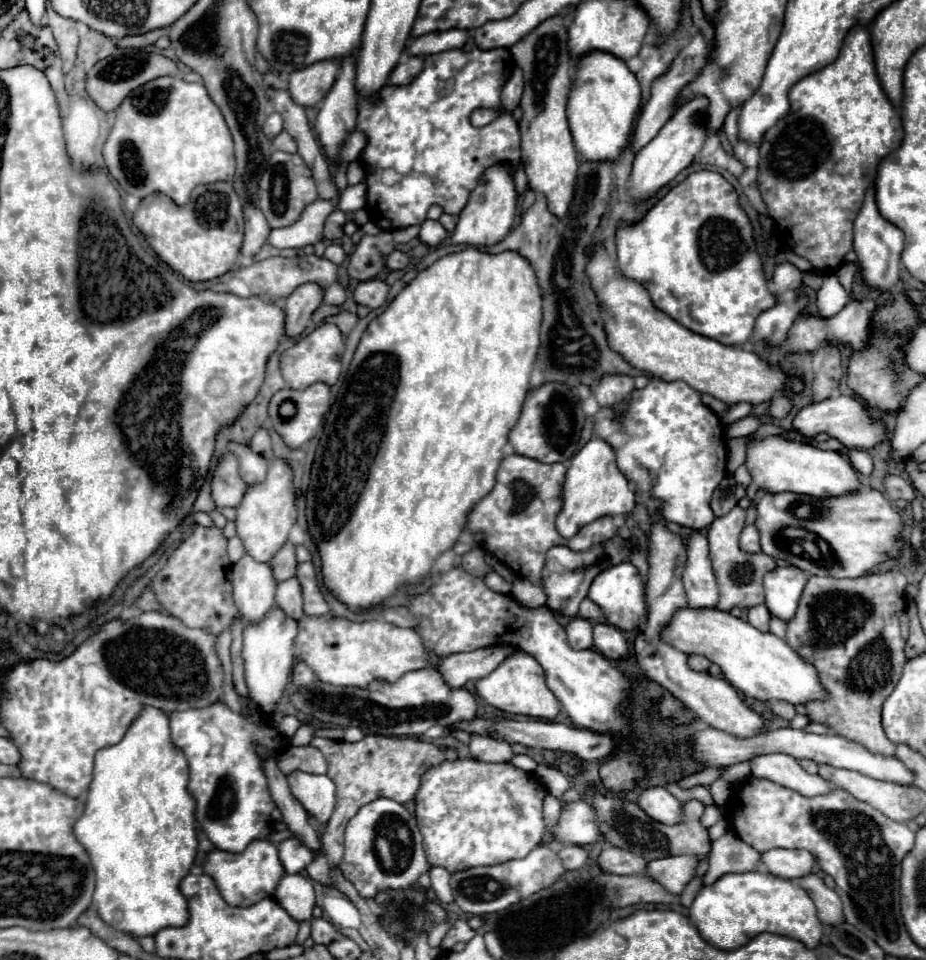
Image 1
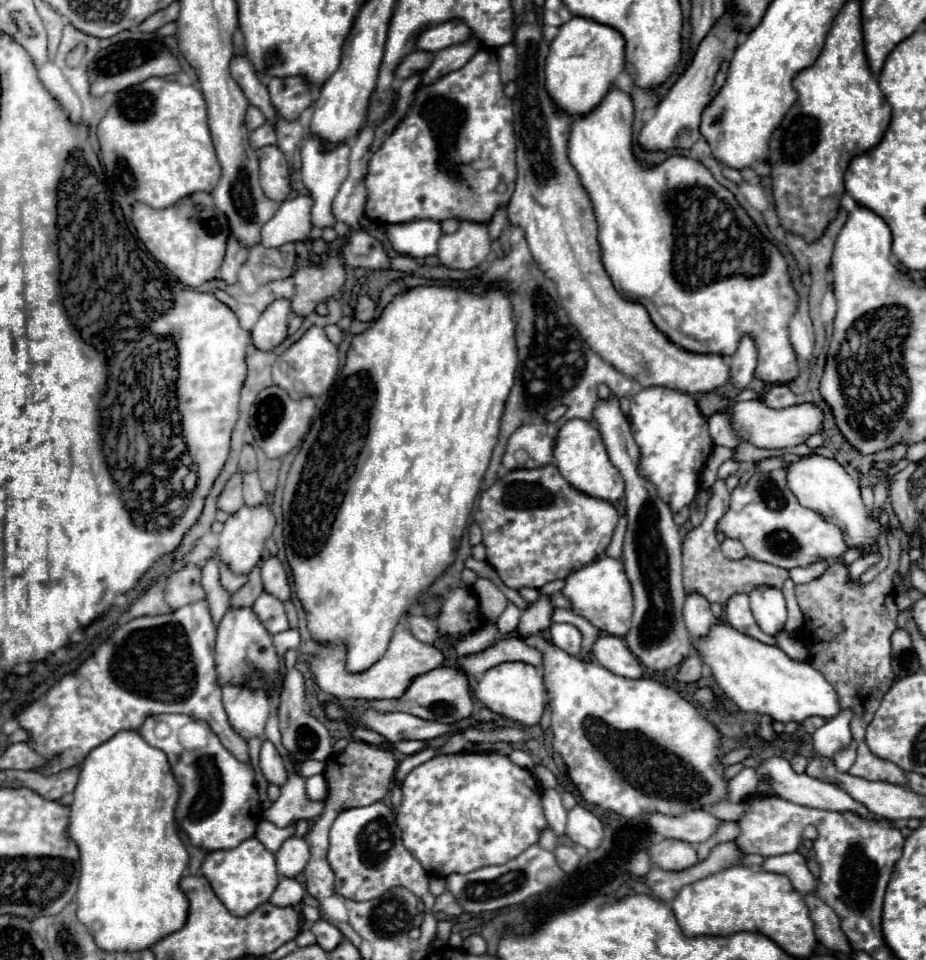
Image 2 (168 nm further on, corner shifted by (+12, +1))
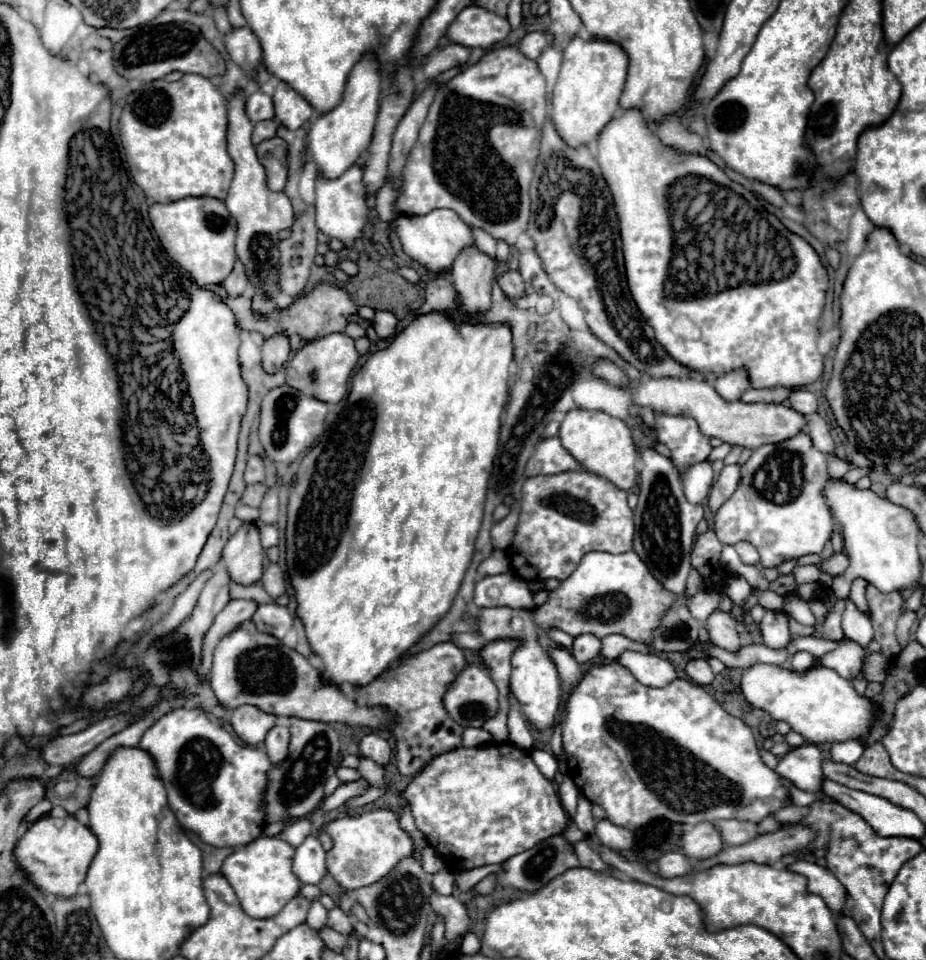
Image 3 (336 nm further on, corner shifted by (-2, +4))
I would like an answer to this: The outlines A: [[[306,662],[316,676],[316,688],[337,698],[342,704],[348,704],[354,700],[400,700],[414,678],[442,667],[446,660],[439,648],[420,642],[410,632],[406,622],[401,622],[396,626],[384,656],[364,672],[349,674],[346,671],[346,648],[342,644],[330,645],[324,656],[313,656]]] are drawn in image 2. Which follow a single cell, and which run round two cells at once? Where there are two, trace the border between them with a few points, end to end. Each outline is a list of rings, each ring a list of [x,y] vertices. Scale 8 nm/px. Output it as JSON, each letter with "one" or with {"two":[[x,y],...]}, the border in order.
{"A":"one"}

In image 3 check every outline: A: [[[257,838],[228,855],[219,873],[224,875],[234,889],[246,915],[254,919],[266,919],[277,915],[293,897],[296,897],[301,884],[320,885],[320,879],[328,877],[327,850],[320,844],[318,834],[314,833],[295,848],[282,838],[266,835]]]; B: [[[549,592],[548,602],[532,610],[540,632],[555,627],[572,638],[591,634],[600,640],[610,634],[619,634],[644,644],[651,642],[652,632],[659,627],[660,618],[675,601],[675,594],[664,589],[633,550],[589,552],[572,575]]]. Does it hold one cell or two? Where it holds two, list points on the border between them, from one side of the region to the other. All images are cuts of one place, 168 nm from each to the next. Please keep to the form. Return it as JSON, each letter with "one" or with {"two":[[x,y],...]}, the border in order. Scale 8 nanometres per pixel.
{"A":{"two":[[295,848],[291,871],[301,883]]},"B":"one"}

